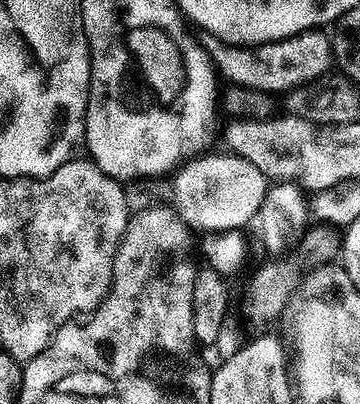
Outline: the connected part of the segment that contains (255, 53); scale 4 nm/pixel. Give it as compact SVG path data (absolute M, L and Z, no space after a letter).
M324 30L299 32L290 38L282 38L265 44L245 46L243 44L227 44L209 32L201 31L198 44L212 62L221 77L228 84L237 84L265 94L283 94L291 88L309 84L311 80L319 80L325 75L327 68L333 67L332 41Z

